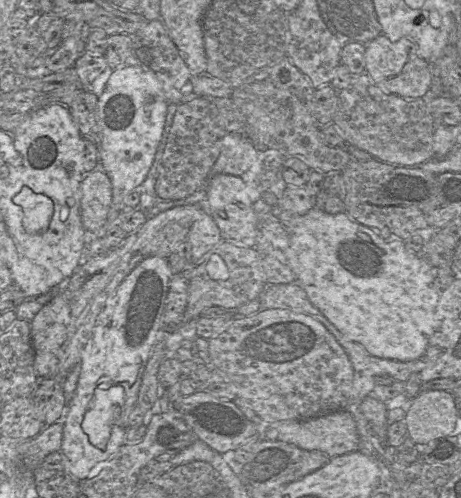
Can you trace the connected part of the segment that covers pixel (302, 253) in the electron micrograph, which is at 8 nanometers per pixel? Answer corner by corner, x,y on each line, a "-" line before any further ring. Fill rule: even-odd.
316,206
303,215
275,211
289,236
288,259
296,282
345,338
380,359
410,362
425,354
435,331
435,312
442,292
437,285
435,268
420,254
409,251
403,239
387,229
364,226
345,211
328,214

